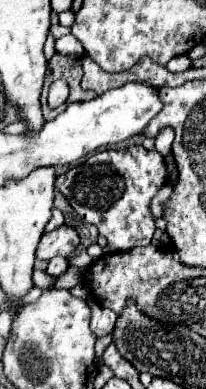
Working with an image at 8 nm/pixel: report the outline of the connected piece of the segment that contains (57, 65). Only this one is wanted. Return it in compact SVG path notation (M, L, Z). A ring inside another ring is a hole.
M56 53L50 61L48 61L52 75L48 77L48 81L56 81L56 79L64 79L70 87L70 97L66 101L74 103L74 101L90 101L96 97L96 93L92 91L84 91L80 87L80 77L82 77L82 59L80 57L68 57L68 55L60 55Z

